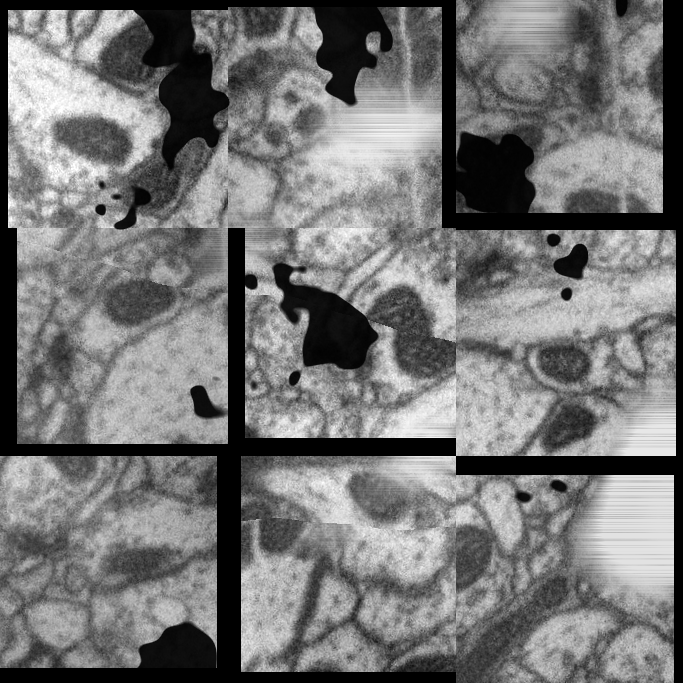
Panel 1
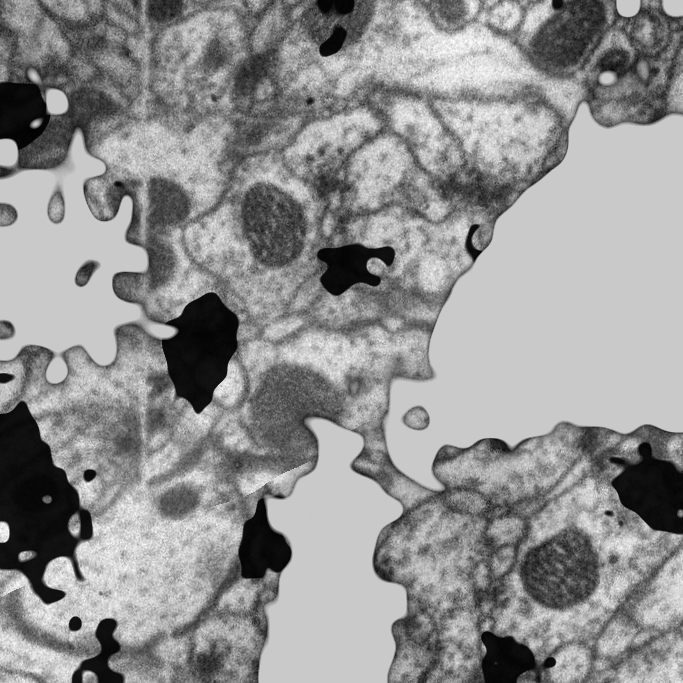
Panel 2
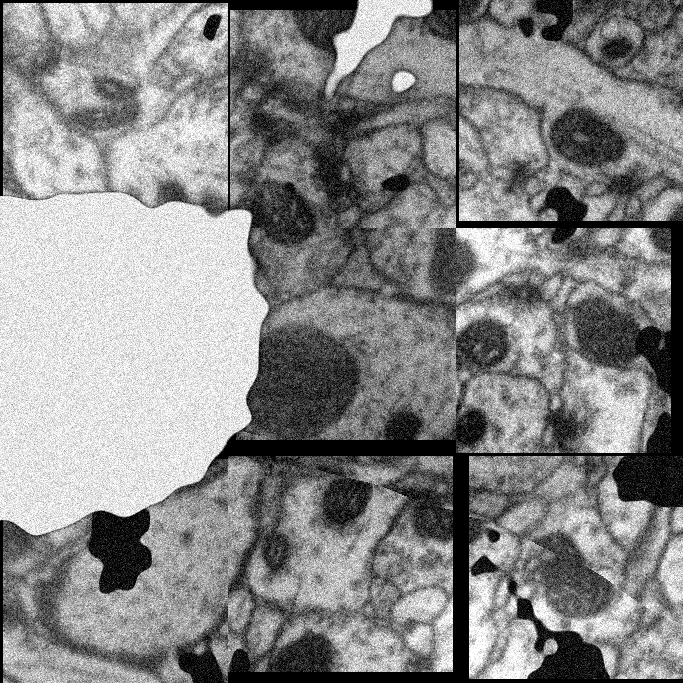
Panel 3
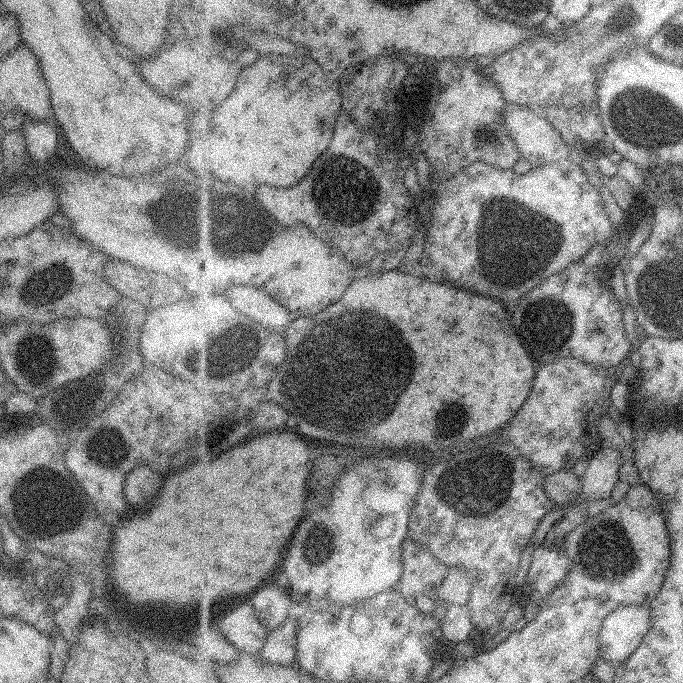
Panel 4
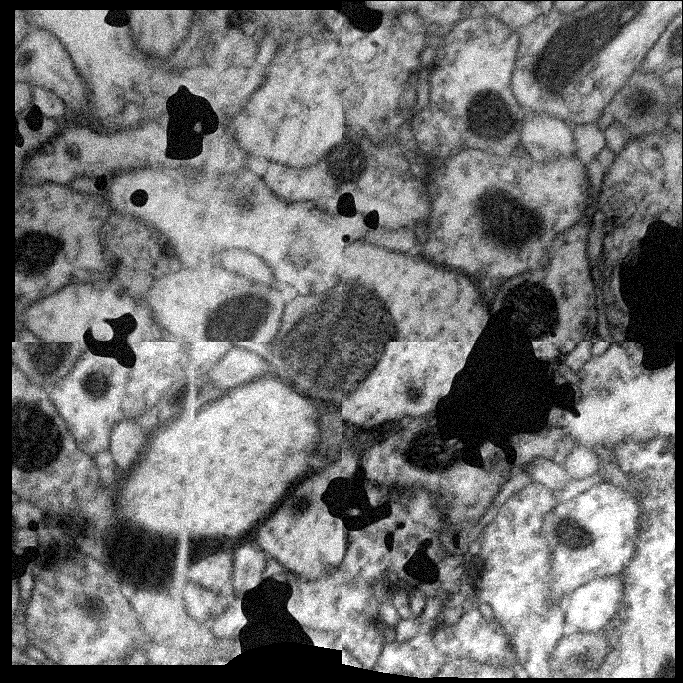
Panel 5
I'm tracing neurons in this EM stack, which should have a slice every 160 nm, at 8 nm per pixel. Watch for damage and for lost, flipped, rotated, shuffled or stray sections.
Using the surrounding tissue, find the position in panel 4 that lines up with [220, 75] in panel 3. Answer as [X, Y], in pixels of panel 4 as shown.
[279, 47]

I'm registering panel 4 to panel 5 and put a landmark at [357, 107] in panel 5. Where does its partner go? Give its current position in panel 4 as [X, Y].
[363, 135]

